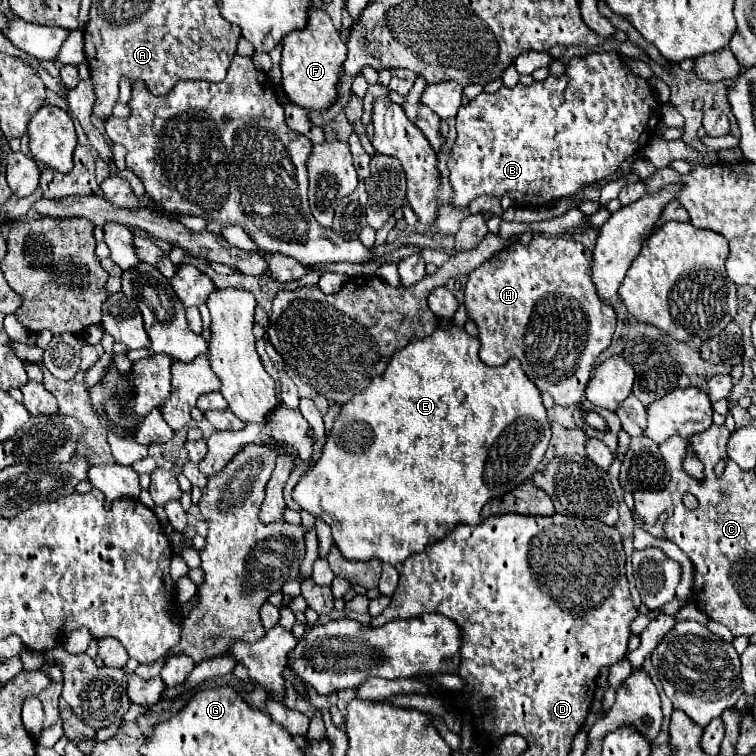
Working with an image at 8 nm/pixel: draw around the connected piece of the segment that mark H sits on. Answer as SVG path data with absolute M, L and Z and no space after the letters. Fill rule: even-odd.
M535 232L529 244L513 242L469 274L463 304L467 316L479 328L479 358L487 366L501 366L513 356L519 358L525 376L539 390L549 392L559 406L581 402L595 360L603 350L607 350L615 332L615 312L599 300L597 290L593 288L589 250L573 238L543 236Z

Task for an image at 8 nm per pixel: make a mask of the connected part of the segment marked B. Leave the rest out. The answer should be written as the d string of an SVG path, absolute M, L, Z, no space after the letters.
M591 52L587 56L581 56L581 58L573 58L567 62L567 70L563 76L559 78L553 78L553 76L547 76L543 82L533 82L531 86L523 86L523 84L517 84L513 88L499 88L495 94L487 94L487 92L481 92L477 98L471 100L471 104L467 106L461 106L459 108L459 114L457 114L457 142L453 146L453 152L451 152L451 158L449 158L449 172L451 172L451 184L455 188L455 198L453 198L453 204L455 206L467 206L471 200L475 200L477 196L481 194L489 194L489 196L495 196L495 198L501 198L505 192L509 192L513 204L519 204L519 200L527 200L531 198L533 202L537 204L547 204L547 202L553 202L555 198L563 198L563 196L571 196L575 194L581 186L587 186L587 184L593 184L597 180L603 180L607 176L611 176L623 160L627 160L627 156L631 156L633 152L637 152L641 146L647 144L651 132L657 132L657 124L659 124L659 118L661 118L661 106L655 98L655 92L651 88L651 84L647 80L643 80L641 76L633 74L621 60L619 52Z

